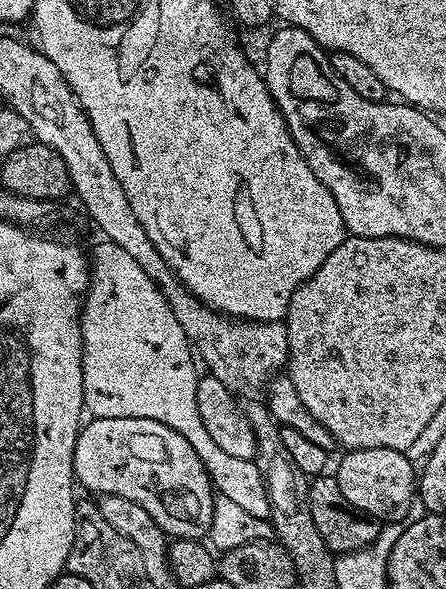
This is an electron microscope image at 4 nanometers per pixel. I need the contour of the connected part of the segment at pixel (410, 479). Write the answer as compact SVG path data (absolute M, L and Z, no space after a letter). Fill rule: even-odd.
M351 449L341 454L342 462L338 465L336 476L344 499L348 499L351 509L374 518L379 523L401 521L405 518L408 507L416 500L416 465L406 458L401 449Z

